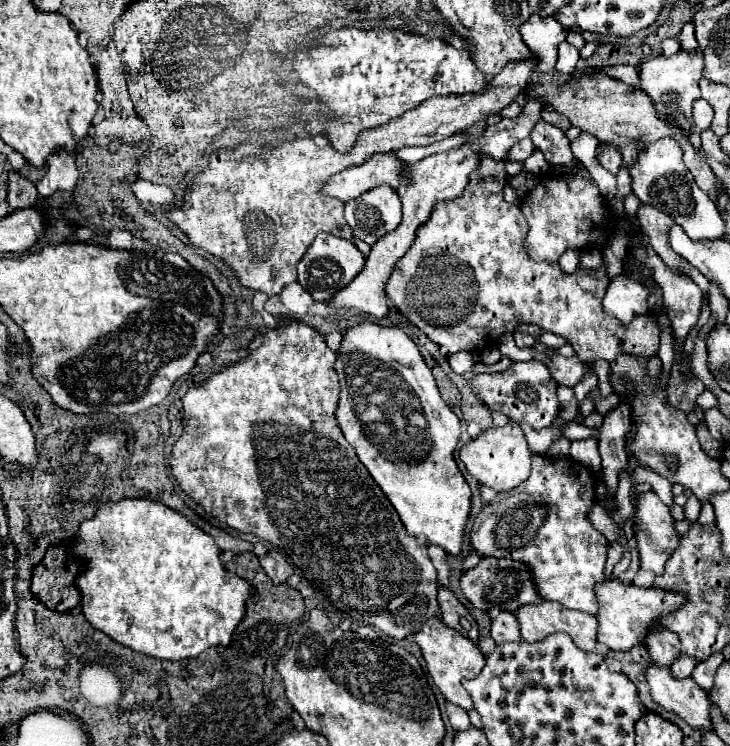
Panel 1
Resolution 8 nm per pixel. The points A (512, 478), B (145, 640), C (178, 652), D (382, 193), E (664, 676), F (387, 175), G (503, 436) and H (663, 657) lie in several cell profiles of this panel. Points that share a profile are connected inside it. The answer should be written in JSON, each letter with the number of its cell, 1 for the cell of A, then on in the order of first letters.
{"A":1,"B":2,"C":2,"D":3,"E":4,"F":5,"G":1,"H":6}

